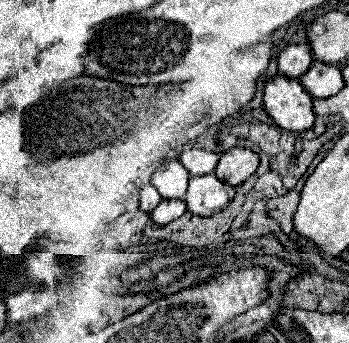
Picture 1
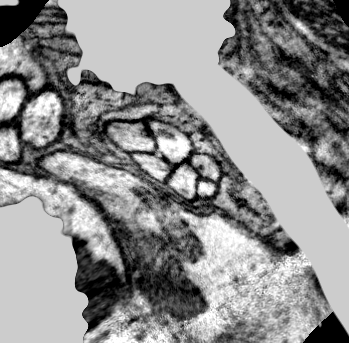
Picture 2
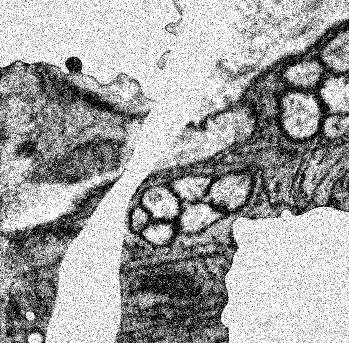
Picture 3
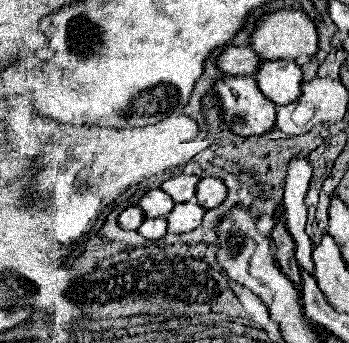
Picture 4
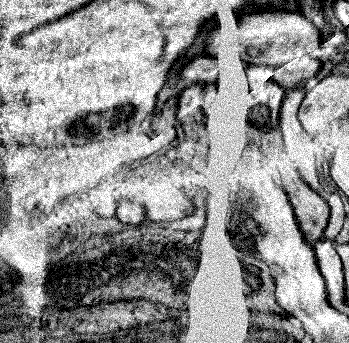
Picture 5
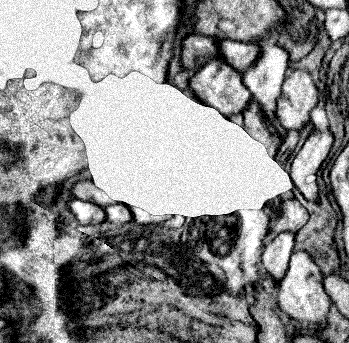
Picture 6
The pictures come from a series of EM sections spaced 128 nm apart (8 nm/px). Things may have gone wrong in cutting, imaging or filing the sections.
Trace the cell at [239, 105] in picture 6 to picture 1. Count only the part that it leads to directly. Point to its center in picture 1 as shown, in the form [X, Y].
[288, 103]

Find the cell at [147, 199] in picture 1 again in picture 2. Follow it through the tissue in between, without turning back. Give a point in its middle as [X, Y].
[205, 187]

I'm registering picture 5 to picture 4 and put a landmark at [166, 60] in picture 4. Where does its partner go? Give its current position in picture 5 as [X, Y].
[144, 71]

